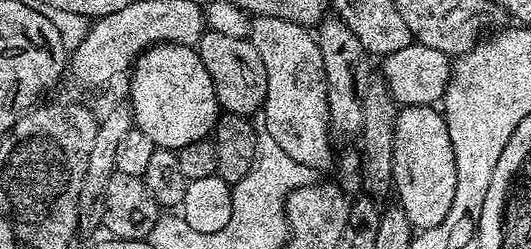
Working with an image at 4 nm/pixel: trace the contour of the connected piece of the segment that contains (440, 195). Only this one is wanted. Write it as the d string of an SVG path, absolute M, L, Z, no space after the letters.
M430 104L400 107L393 134L391 179L393 192L399 195L398 207L405 210L405 218L409 218L412 229L432 228L445 222L445 214L449 214L449 206L453 206L453 194L457 191L457 162L453 158L453 142L449 142L447 123L438 107Z

